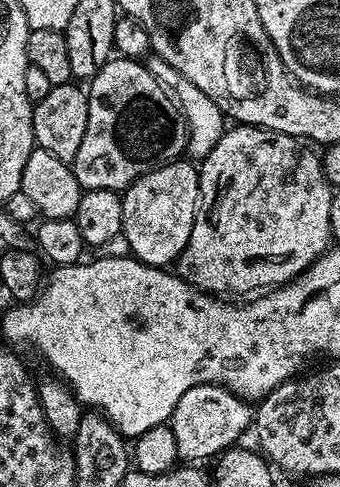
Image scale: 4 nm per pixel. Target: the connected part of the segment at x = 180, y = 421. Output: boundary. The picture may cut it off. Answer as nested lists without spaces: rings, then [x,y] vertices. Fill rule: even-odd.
[[[196,384],[195,387],[188,388],[183,396],[185,400],[181,397],[176,400],[181,408],[174,404],[171,411],[171,427],[177,439],[177,453],[182,461],[207,455],[212,444],[236,445],[240,441],[237,439],[245,431],[249,432],[254,423],[254,409],[222,385]]]

